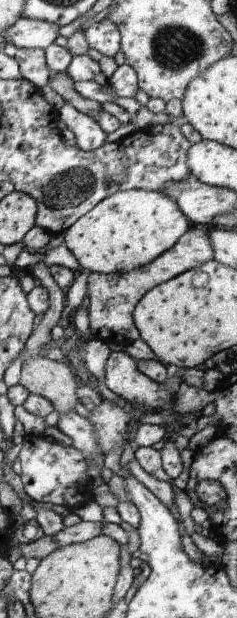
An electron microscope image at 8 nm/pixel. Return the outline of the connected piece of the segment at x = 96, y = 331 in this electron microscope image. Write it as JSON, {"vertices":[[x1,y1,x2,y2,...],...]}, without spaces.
{"vertices":[[191,226,189,230,159,258,137,270,114,276,110,274,91,273,88,276,87,297,90,303,89,315,90,338,102,340,106,345,120,345,126,348,134,340,140,339,139,331,133,320,133,309,152,289,188,270,214,259,214,250,205,226]]}

